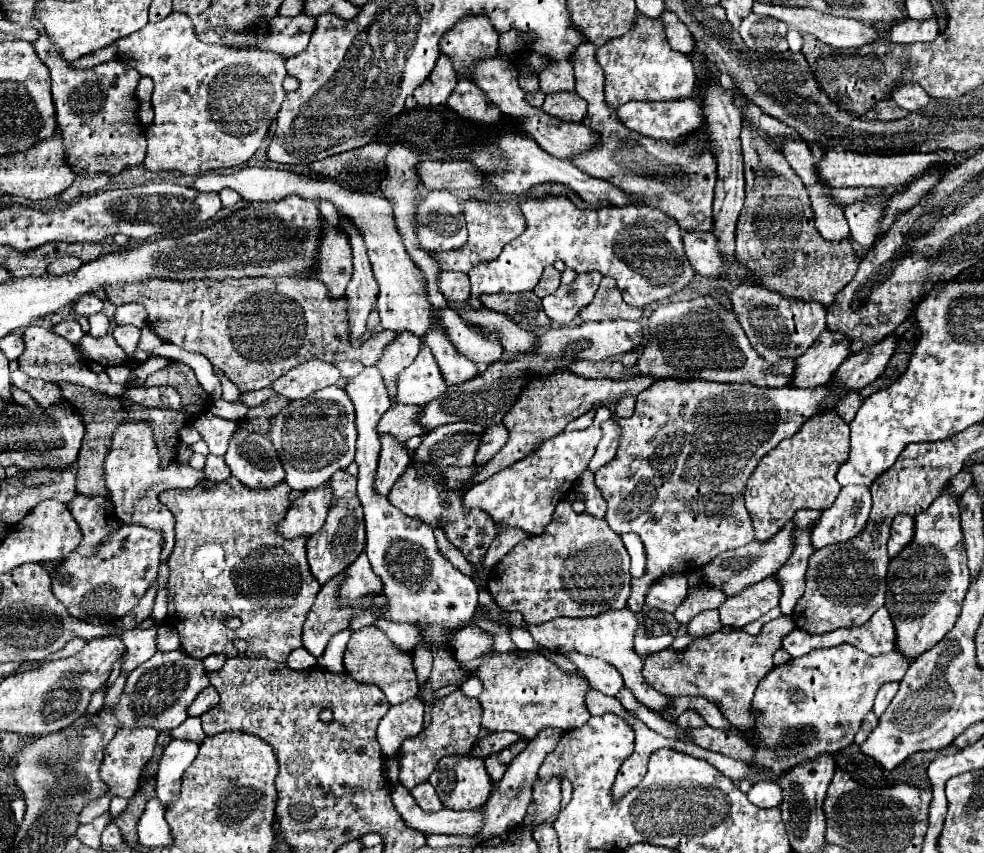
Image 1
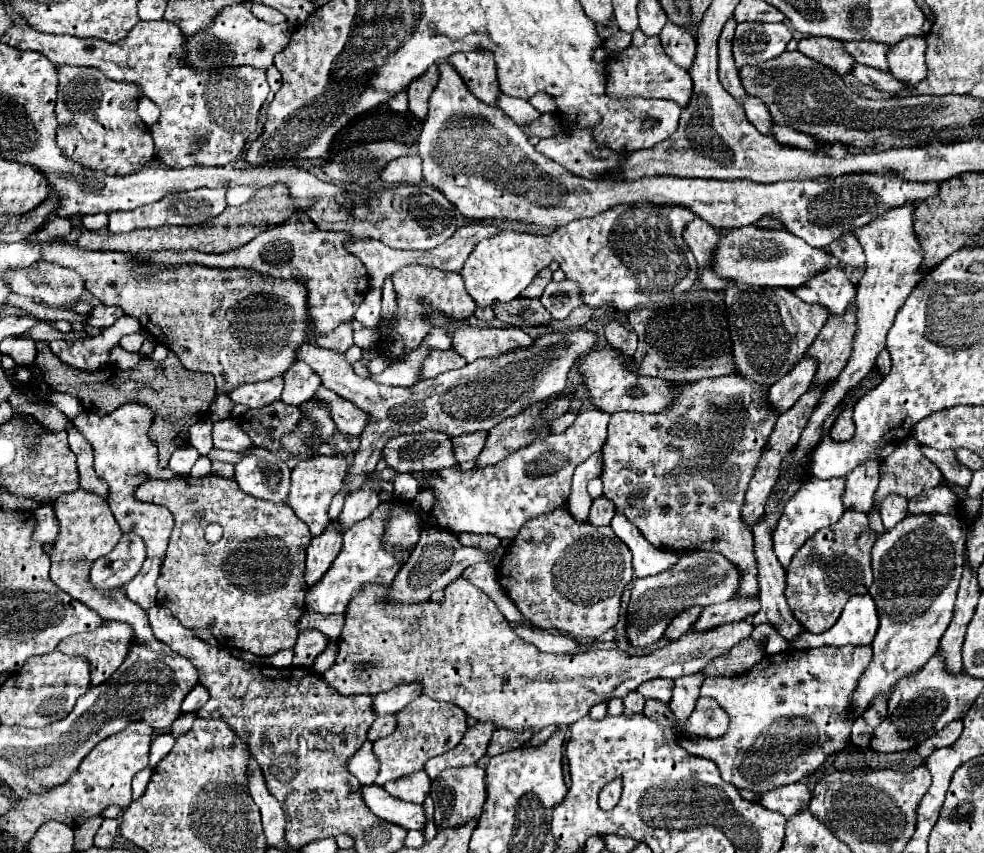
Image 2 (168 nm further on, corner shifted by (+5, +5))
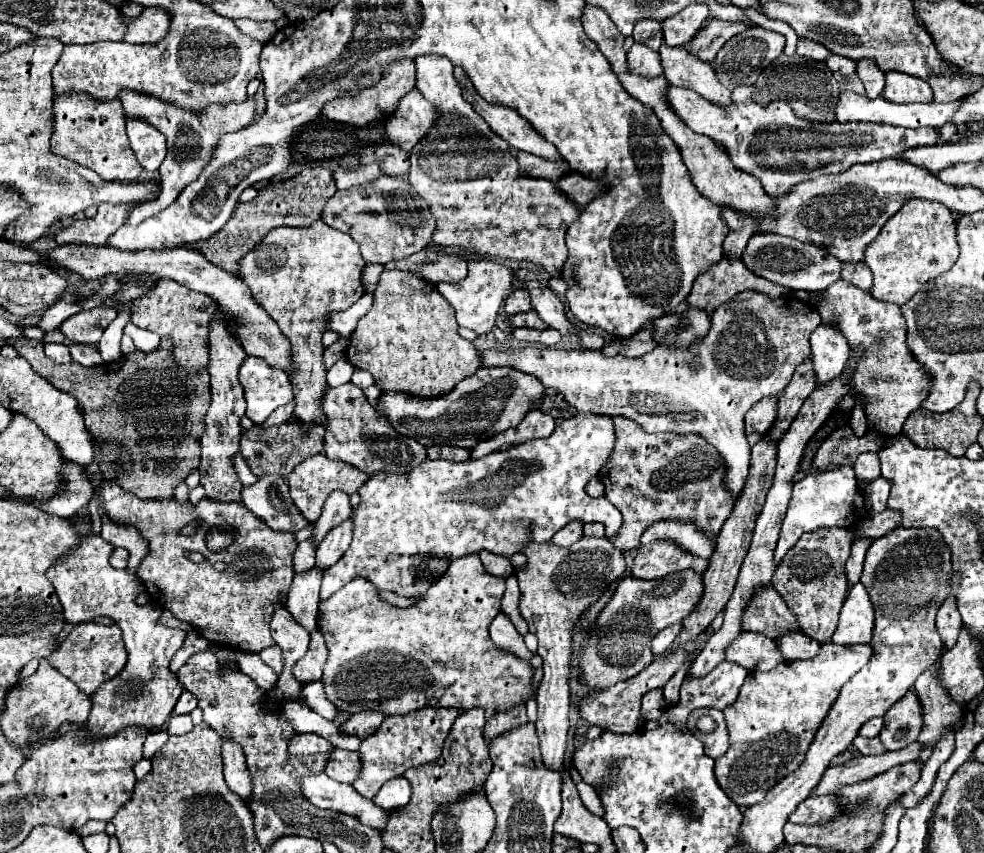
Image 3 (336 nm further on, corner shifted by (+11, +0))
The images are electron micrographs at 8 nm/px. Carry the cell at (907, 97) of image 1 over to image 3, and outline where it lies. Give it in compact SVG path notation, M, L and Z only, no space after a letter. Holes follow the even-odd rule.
M829 55L827 57L827 67L833 73L841 73L841 75L851 75L853 73L853 61L849 61L849 57L837 57L837 55Z

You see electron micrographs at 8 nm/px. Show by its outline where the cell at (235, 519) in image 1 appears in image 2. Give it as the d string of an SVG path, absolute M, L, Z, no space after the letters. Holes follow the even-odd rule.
M209 474L203 478L179 476L175 480L147 480L137 488L137 500L161 504L171 510L175 526L169 548L157 578L157 604L171 610L171 614L187 628L201 630L215 620L213 636L221 646L247 650L255 656L271 656L279 650L293 648L297 640L297 624L305 614L305 548L311 532L303 520L295 516L285 502L269 502L247 496L233 478ZM217 522L223 526L223 538L217 544L205 540L205 526Z

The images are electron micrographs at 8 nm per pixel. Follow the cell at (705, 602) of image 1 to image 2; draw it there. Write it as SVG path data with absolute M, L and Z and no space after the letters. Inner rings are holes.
M693 606L693 608L687 608L687 610L683 610L683 612L679 612L673 620L671 620L671 624L667 626L667 630L665 630L665 638L679 638L683 632L687 632L695 622L697 622L697 618L699 618L699 614L701 614L701 606Z

